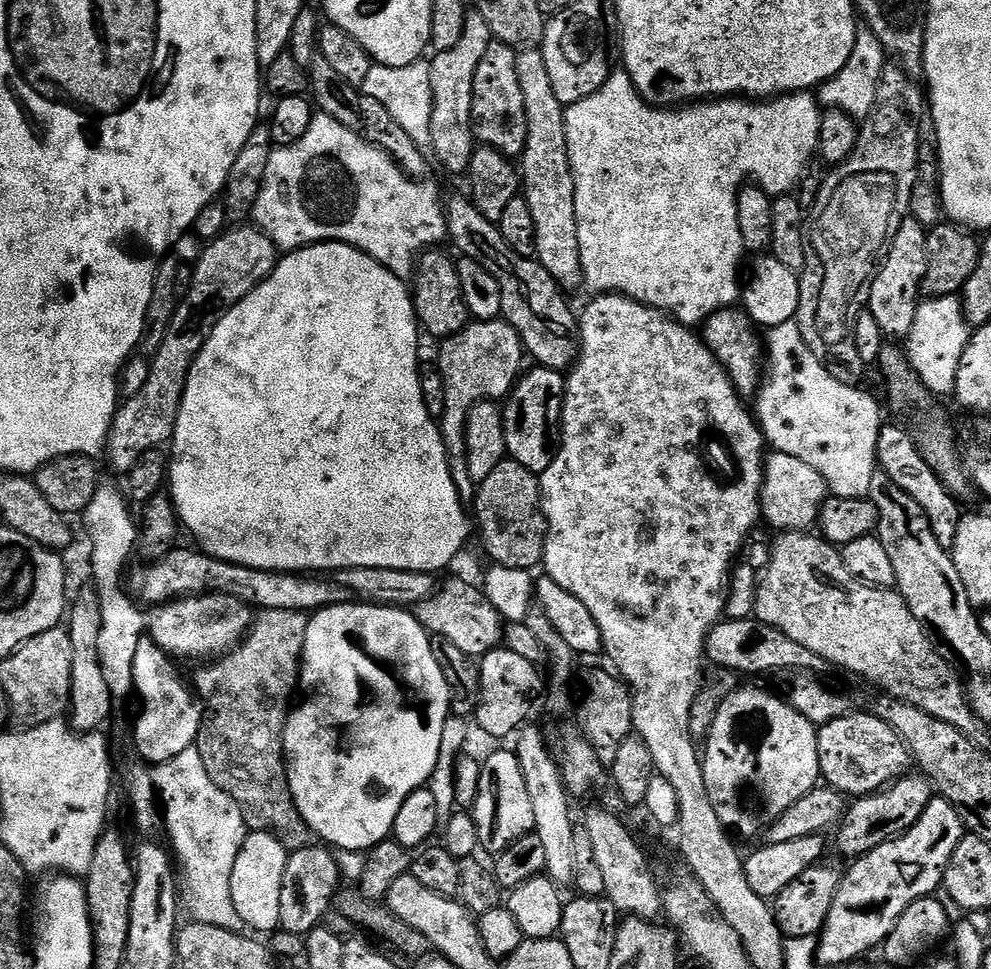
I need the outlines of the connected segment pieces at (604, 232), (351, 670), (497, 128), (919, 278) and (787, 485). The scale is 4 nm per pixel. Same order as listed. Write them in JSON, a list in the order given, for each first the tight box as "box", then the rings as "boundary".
[{"box":[564,71,822,326],"boundary":[[[613,71],[607,82],[594,94],[576,104],[569,104],[564,110],[564,125],[568,135],[568,157],[572,163],[572,173],[576,183],[576,221],[578,222],[578,242],[580,243],[580,266],[582,280],[586,285],[597,288],[600,294],[619,294],[629,296],[631,300],[639,300],[649,308],[659,308],[671,314],[677,321],[688,326],[696,326],[708,319],[714,312],[728,310],[732,304],[741,299],[742,283],[740,284],[740,259],[746,256],[742,242],[742,234],[738,226],[738,210],[736,201],[738,189],[745,183],[744,175],[749,172],[756,176],[755,183],[773,197],[780,198],[800,180],[804,172],[804,163],[817,151],[820,142],[820,122],[822,111],[816,100],[807,91],[795,94],[784,94],[771,102],[748,102],[743,104],[740,98],[724,98],[719,102],[704,102],[701,108],[688,106],[685,112],[661,110],[645,101],[636,90],[627,71]]]},{"box":[284,608,452,853],"boundary":[[[356,608],[353,612],[332,612],[336,610],[321,610],[309,619],[306,630],[306,646],[300,670],[300,684],[305,692],[304,701],[288,713],[288,720],[284,723],[284,758],[288,765],[288,781],[290,794],[298,806],[298,814],[308,823],[308,829],[317,837],[320,836],[325,845],[333,849],[354,850],[367,853],[381,844],[383,840],[392,836],[392,827],[398,818],[398,810],[402,810],[402,802],[410,798],[418,789],[425,787],[438,766],[439,750],[442,743],[443,724],[450,717],[452,691],[448,679],[440,665],[437,653],[432,652],[433,637],[424,629],[423,624],[415,615],[408,614],[405,620],[395,620],[395,615],[381,614],[376,610],[363,612]]]},{"box":[472,42,526,158],"boundary":[[[494,42],[486,50],[482,62],[478,62],[478,74],[474,74],[474,102],[472,103],[472,131],[479,143],[485,148],[498,150],[503,156],[516,158],[523,153],[526,146],[526,102],[522,86],[518,83],[518,52],[510,44]]]},{"box":[867,218,928,337],"boundary":[[[905,218],[898,231],[894,233],[890,247],[879,265],[871,288],[868,290],[867,311],[874,314],[885,337],[907,337],[911,327],[916,323],[918,301],[922,296],[922,285],[927,265],[928,232],[925,225],[920,224],[917,220]]]},{"box":[760,451,829,533],"boundary":[[[773,451],[764,465],[764,486],[760,489],[760,506],[763,523],[768,523],[776,530],[795,533],[797,530],[808,530],[820,519],[820,510],[829,495],[828,483],[824,476],[818,474],[806,462],[786,452]]]}]

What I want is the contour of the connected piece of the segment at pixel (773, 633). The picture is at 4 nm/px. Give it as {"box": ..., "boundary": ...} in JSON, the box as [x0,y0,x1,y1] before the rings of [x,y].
{"box":[705,618,814,674],"boundary":[[[749,618],[749,620],[721,621],[712,628],[705,644],[707,661],[742,674],[764,674],[766,672],[788,672],[791,668],[808,670],[814,664],[814,658],[796,642],[787,638],[770,625]]]}

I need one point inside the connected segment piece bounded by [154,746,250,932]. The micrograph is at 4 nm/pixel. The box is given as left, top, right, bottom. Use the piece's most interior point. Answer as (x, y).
(207, 828)

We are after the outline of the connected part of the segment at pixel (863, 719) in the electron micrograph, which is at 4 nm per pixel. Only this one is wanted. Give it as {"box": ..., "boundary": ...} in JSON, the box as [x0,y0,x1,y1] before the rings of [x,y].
{"box":[818,714,910,798],"boundary":[[[849,714],[831,720],[819,729],[818,739],[823,783],[845,797],[863,798],[881,791],[889,782],[903,777],[906,772],[904,767],[910,764],[910,753],[900,741],[900,735],[874,714]]]}

